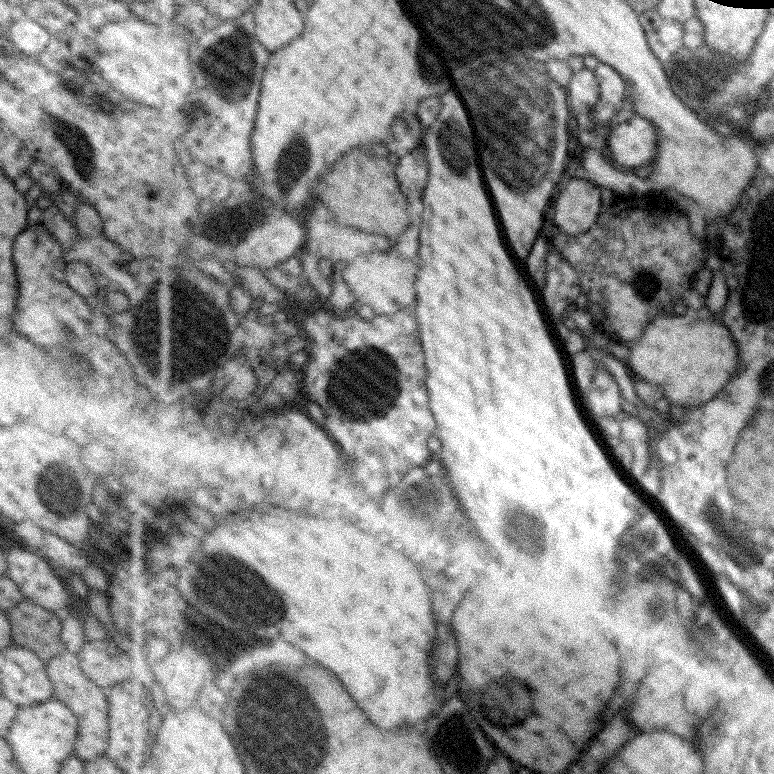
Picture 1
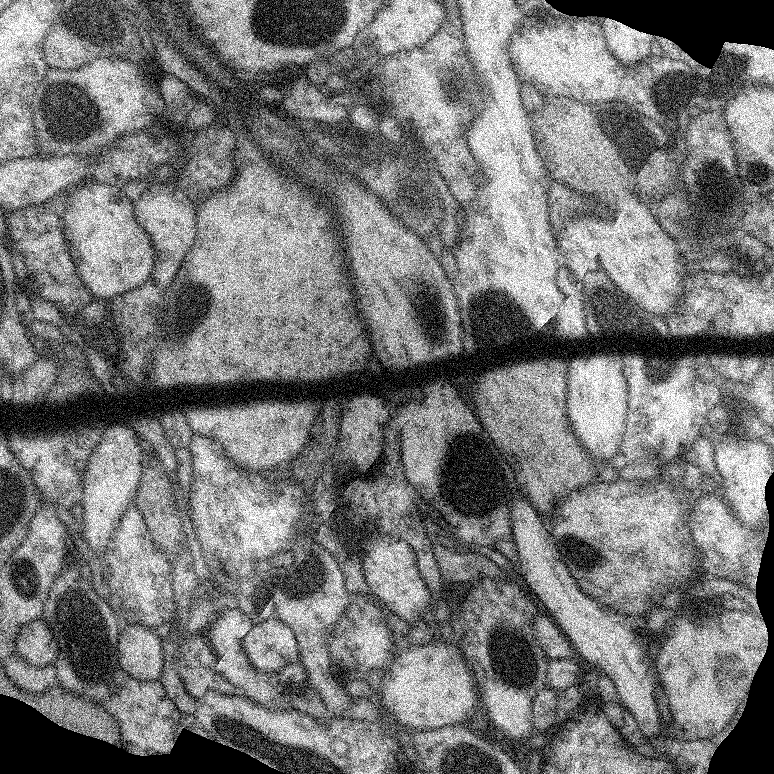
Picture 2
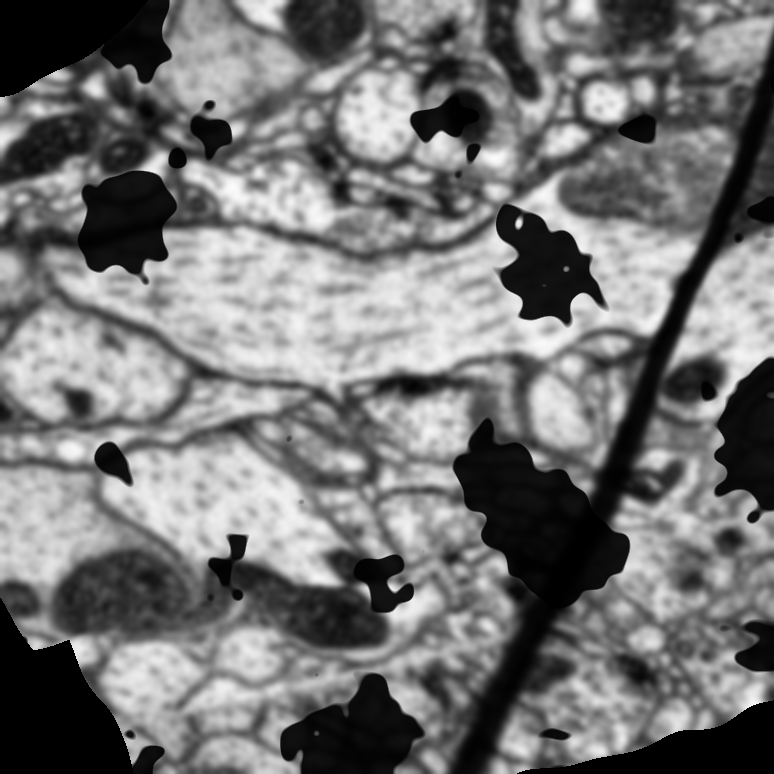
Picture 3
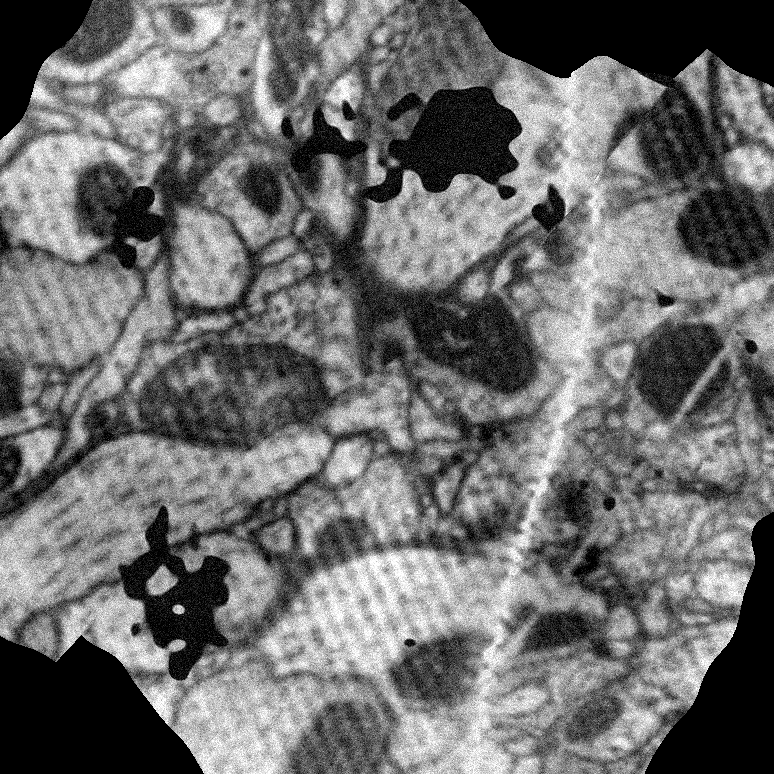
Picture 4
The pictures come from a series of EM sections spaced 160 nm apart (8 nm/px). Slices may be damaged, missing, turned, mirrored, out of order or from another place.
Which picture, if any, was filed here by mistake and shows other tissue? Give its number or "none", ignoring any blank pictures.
2

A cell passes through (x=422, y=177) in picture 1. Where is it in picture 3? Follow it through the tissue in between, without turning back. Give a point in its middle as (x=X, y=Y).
(x=608, y=347)

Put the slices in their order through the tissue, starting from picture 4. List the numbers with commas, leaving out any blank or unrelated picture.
4, 3, 1

